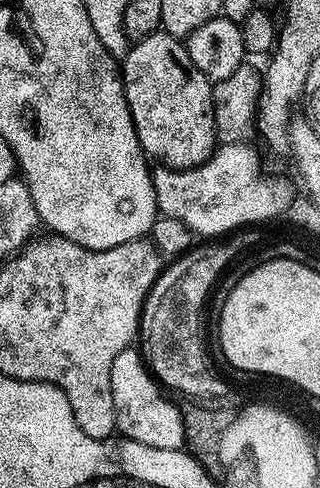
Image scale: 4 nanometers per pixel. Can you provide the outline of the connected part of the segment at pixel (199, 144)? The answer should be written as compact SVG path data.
M166 32L140 38L121 62L123 91L133 116L143 153L172 170L194 170L211 159L217 149L213 116L212 79L187 59L187 47Z

